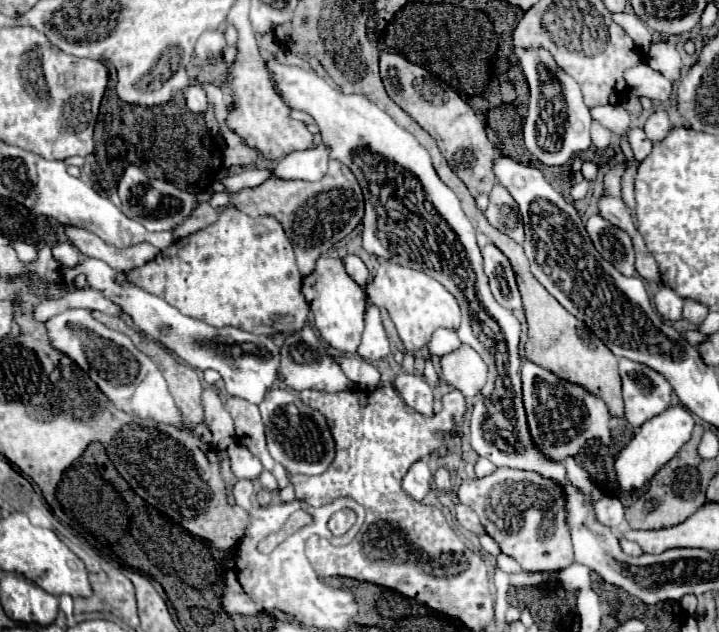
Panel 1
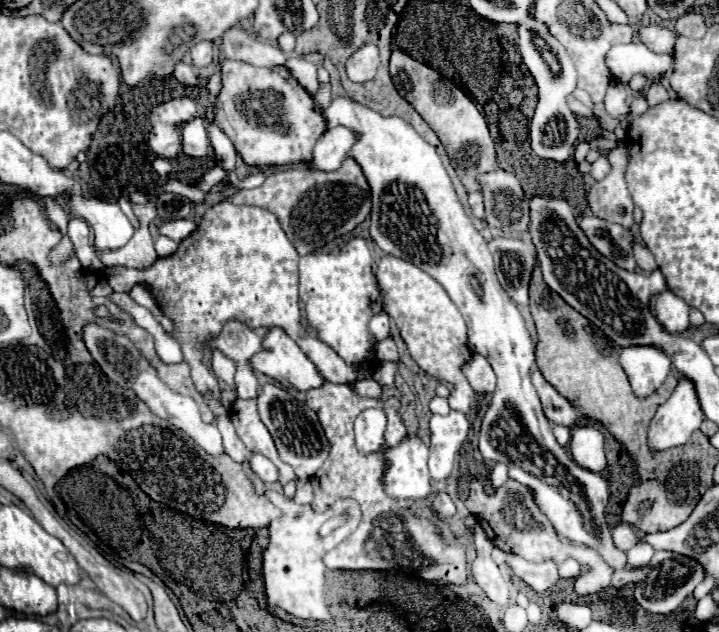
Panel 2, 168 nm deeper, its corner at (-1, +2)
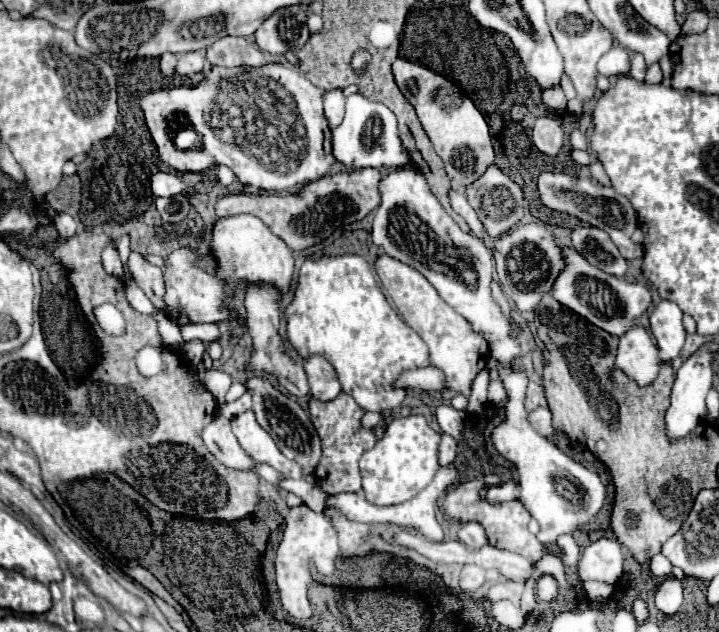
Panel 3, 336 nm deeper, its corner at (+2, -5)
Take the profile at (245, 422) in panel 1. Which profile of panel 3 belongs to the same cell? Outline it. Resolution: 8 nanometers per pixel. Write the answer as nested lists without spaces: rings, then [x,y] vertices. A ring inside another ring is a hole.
[[[253,412],[235,416],[231,420],[231,426],[233,426],[233,432],[235,432],[239,444],[257,462],[265,462],[265,464],[273,466],[275,470],[285,474],[285,478],[301,478],[303,476],[303,468],[295,460],[289,460],[287,456],[281,454],[281,450],[277,448],[273,438],[257,424]]]

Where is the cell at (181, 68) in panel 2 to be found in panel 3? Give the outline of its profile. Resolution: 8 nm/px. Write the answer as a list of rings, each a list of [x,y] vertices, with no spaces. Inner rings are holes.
[[[165,52],[165,54],[161,54],[161,58],[159,58],[159,66],[161,66],[161,72],[163,74],[173,74],[175,72],[175,64],[177,64],[177,56],[175,54],[171,54],[171,52]]]

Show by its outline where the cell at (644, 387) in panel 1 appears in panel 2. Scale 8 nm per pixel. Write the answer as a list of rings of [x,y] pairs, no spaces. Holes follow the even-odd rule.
[[[626,347],[622,349],[620,365],[640,399],[656,393],[672,371],[670,359],[656,347]]]

